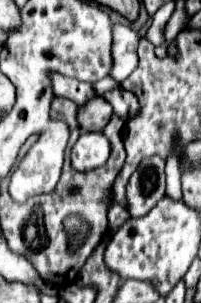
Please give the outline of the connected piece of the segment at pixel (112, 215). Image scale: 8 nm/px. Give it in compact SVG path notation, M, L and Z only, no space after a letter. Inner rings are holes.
M110 204L110 210L108 210L108 222L110 222L110 232L114 234L126 220L130 218L130 214L128 214L128 210L124 210L122 206L118 206L118 204Z

